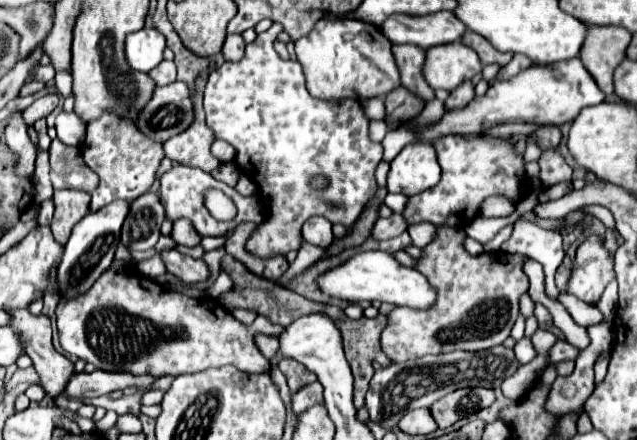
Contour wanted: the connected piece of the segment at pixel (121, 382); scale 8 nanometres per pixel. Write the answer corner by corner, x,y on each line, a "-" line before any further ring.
93,371
93,373
77,373
67,385
65,393
75,399
91,399
99,395
107,395
111,391
123,390
128,386
141,387
151,385
153,377
149,375
131,375
131,373
109,373
109,371

